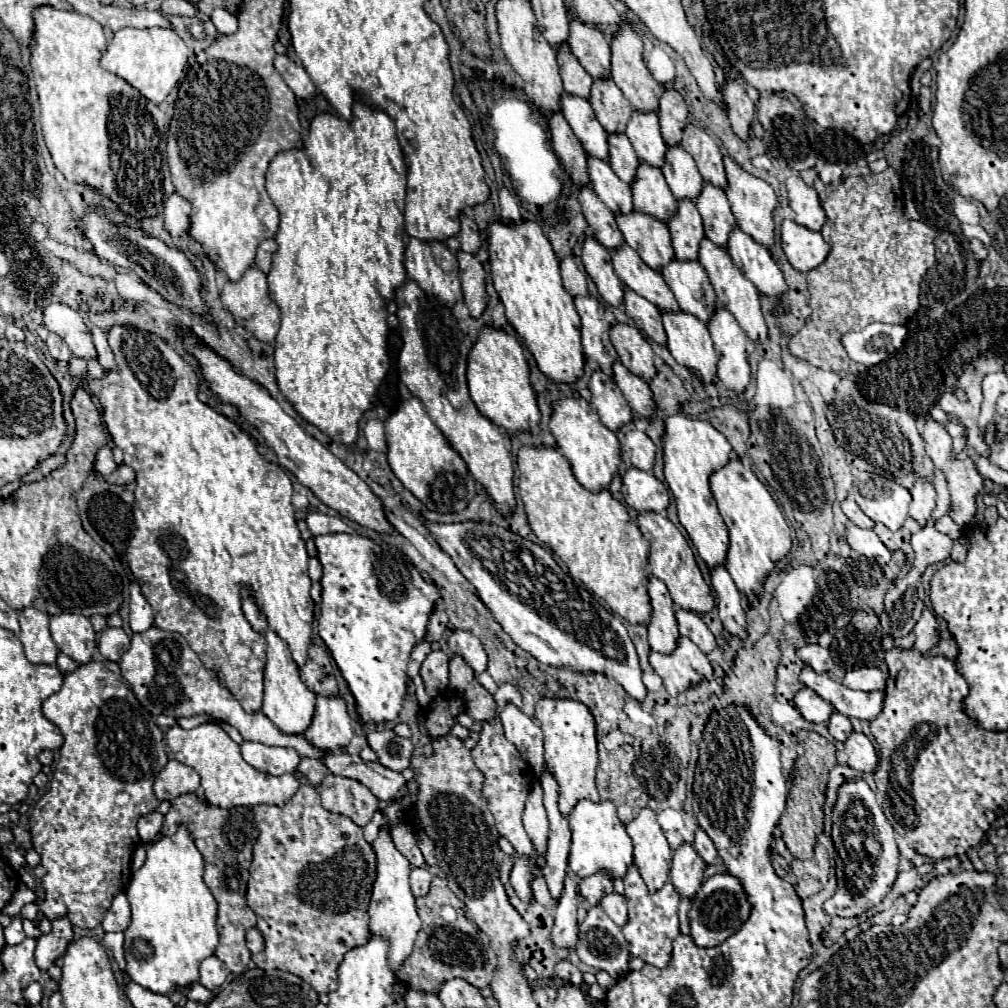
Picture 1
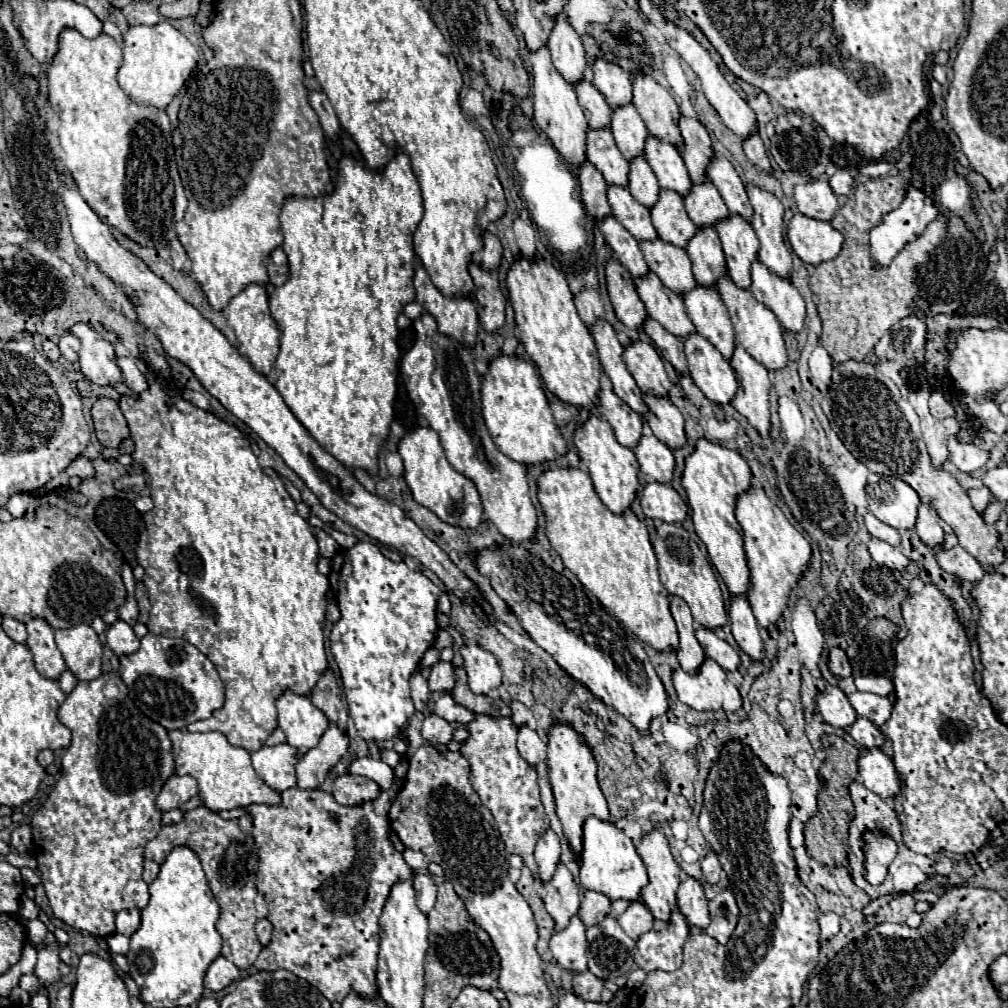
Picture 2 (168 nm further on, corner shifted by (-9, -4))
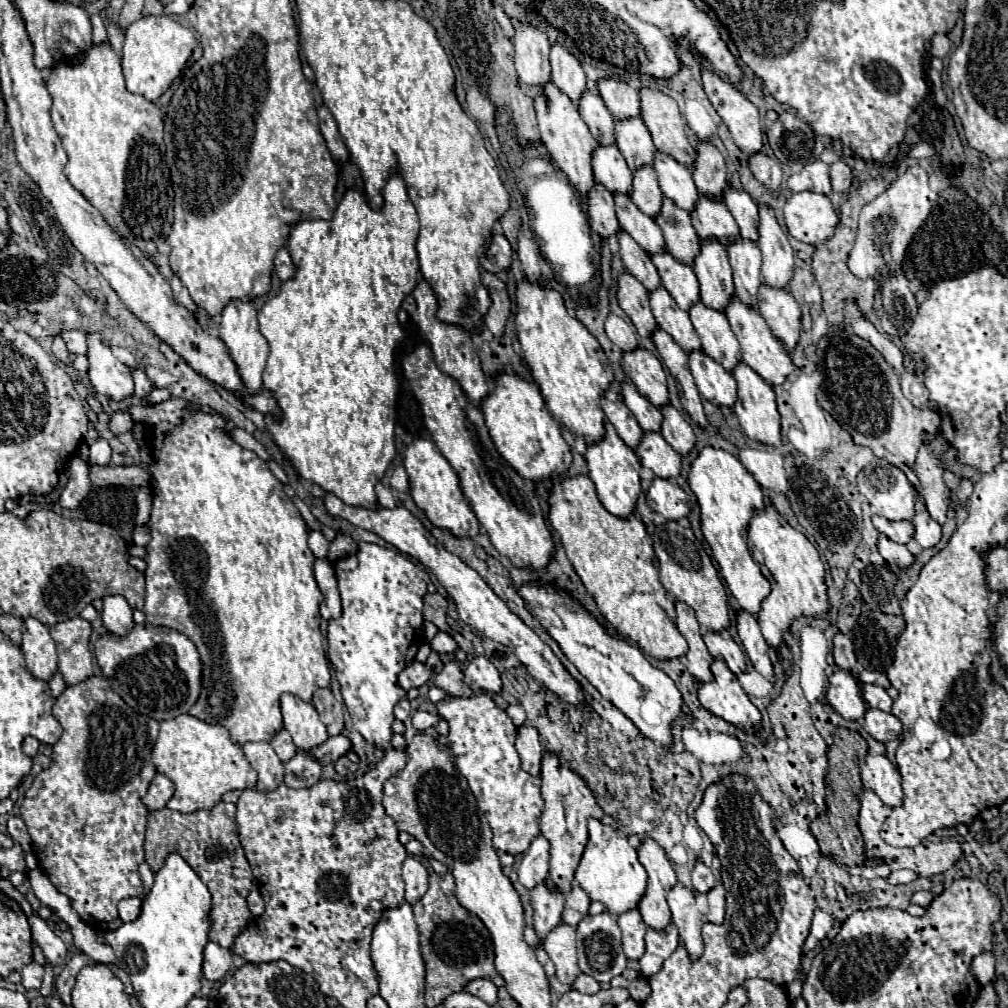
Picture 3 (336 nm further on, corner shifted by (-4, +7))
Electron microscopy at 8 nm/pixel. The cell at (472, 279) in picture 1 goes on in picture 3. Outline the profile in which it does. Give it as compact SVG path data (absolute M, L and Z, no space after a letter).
M483 271L481 273L481 281L483 285L487 287L491 299L493 299L493 305L485 317L485 325L489 327L489 331L495 335L495 337L503 337L505 333L505 323L507 323L507 317L511 313L511 299L509 299L509 293L505 289L505 283L493 275L493 273L487 273Z

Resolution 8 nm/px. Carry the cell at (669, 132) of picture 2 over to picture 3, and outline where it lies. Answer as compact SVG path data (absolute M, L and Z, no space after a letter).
M649 87L641 89L639 93L641 93L641 119L651 131L655 147L661 153L673 157L675 161L693 167L697 153L685 135L685 121L681 119L677 103L671 97Z

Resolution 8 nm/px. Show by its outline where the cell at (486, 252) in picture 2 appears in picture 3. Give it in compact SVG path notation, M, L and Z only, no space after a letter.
M493 235L493 241L481 261L481 267L489 273L507 271L511 267L511 245L505 239L505 235Z

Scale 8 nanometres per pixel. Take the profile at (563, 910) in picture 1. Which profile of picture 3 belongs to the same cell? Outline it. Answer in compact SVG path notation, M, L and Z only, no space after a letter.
M565 923L555 927L555 931L551 931L551 935L545 939L545 951L555 963L557 979L567 985L571 985L581 975L577 967L575 943L575 927L567 927Z

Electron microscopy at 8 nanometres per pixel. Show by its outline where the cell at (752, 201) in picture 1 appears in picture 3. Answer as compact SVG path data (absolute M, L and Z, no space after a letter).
M769 207L759 209L759 249L763 255L761 275L769 287L787 287L793 277L793 249Z

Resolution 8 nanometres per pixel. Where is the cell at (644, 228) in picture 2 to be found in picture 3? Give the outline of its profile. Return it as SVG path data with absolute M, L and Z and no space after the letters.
M615 195L615 211L621 229L627 231L641 249L645 249L649 255L665 251L665 239L659 225L651 217L643 215L629 197Z

